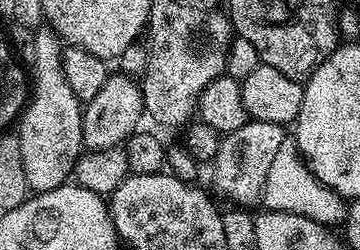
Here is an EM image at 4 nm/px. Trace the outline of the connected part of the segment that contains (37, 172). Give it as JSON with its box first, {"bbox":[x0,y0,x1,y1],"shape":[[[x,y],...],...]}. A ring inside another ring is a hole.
{"bbox":[16,28,84,194],"shape":[[[42,28],[33,35],[33,38],[32,93],[29,95],[25,110],[17,119],[16,133],[20,140],[20,156],[24,156],[24,176],[31,191],[43,194],[65,186],[71,181],[78,155],[84,150],[82,145],[84,106],[74,95],[72,88],[68,88],[68,80],[64,80],[62,67],[64,46],[58,35],[49,28]]]}

